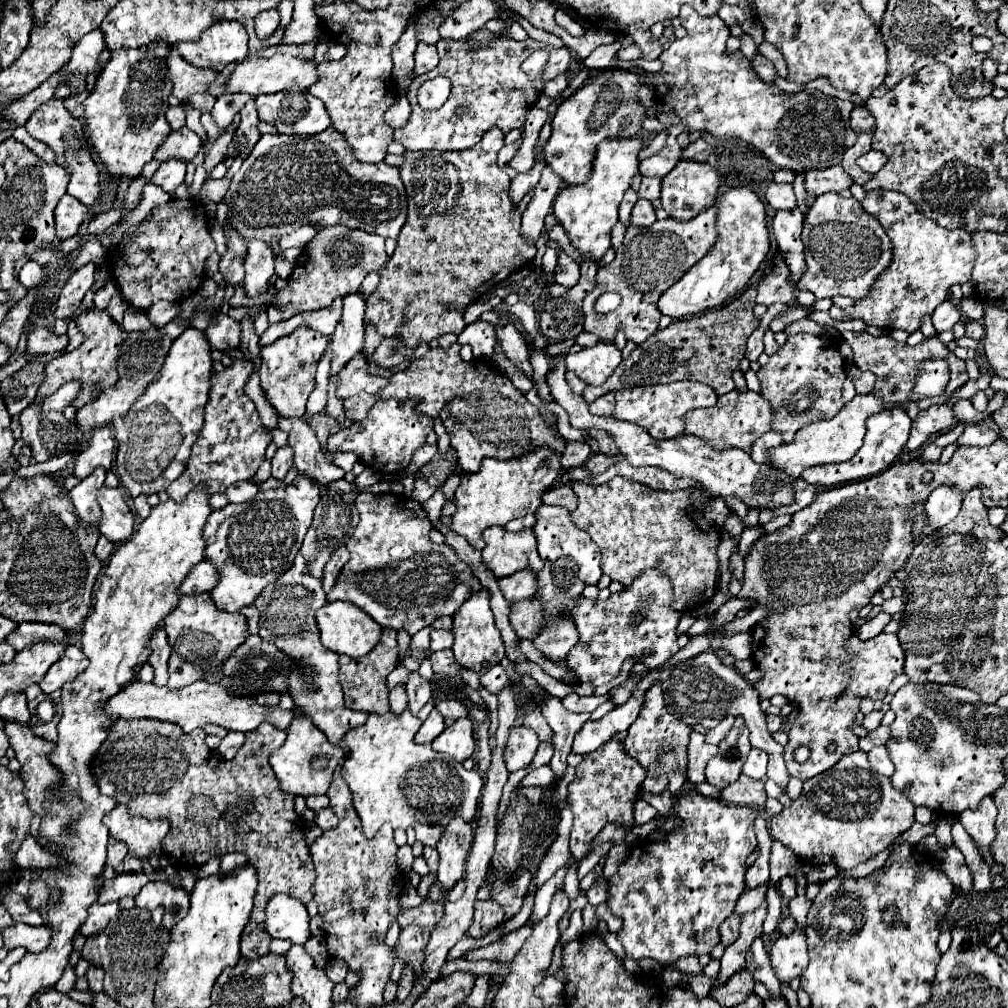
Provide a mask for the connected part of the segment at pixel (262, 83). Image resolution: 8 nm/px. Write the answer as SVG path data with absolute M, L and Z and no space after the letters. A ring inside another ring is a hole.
M249 55L243 61L235 63L233 73L225 81L225 93L249 93L249 95L263 95L263 93L277 93L285 89L309 89L317 81L317 69L313 63L301 59L301 57L289 57L289 55L273 55L273 57L259 57Z

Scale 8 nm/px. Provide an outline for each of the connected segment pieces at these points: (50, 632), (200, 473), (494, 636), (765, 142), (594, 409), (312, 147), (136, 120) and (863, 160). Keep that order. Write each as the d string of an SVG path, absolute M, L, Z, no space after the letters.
M21 623L17 631L13 631L7 637L7 643L11 643L17 651L37 643L37 641L57 641L61 643L65 639L65 629L59 625L39 625L39 623Z
M235 357L231 367L225 367L221 373L211 373L211 391L205 405L205 425L197 443L193 445L193 453L183 475L167 487L167 495L175 503L181 503L185 495L197 485L203 485L209 495L223 493L237 481L249 481L263 463L265 449L271 443L271 433L261 423L253 401L245 393L245 383L253 371L255 365L251 361Z
M477 591L473 593L453 615L453 637L455 637L455 643L453 643L453 653L455 653L455 659L461 667L467 667L467 669L473 669L473 671L481 671L483 667L491 667L491 665L497 665L501 663L501 659L505 657L505 645L503 645L503 639L501 639L501 633L499 629L495 627L495 617L493 617L493 611L489 607L489 591Z
M689 5L681 9L679 13L681 25L685 27L687 35L683 39L677 39L669 45L665 53L661 53L661 71L653 73L649 83L655 89L657 101L663 101L665 105L673 107L673 113L681 119L679 125L671 125L667 131L667 143L665 147L651 155L649 159L641 161L639 169L645 177L665 177L677 162L681 159L681 148L675 148L675 139L683 131L707 131L713 137L727 141L727 139L741 139L753 147L757 147L769 161L773 161L779 169L791 169L795 173L799 171L811 171L811 169L827 169L831 165L841 163L841 155L847 147L853 147L857 141L855 131L849 127L849 115L853 111L851 101L841 101L829 95L823 95L819 91L799 91L799 93L783 93L775 85L769 85L757 77L757 73L751 69L751 61L741 53L727 53L726 42L729 39L727 25L719 19L719 15L703 17L695 13Z
M607 393L597 401L589 403L589 409L593 415L605 415L605 417L613 415L613 407L615 407L615 393Z
M333 127L317 135L261 135L261 141L235 173L225 195L225 203L229 207L227 217L231 225L245 239L261 239L269 243L273 237L289 235L305 223L317 223L319 227L341 223L351 229L363 229L381 237L397 239L407 219L407 195L399 169L389 167L383 161L377 165L359 165L351 147L343 141L343 135Z
M163 41L151 43L147 47L139 47L139 49L115 51L111 61L103 67L101 75L97 77L93 93L83 101L89 141L91 141L93 149L99 153L99 159L105 165L107 173L115 179L139 177L143 171L143 165L153 159L153 153L157 151L157 147L171 133L171 127L165 119L165 111L169 107L167 99L171 95L171 81L167 77L167 63L165 63L167 53L169 53L169 45Z
M869 151L869 153L865 153L863 157L857 159L857 165L859 165L865 173L869 173L869 175L877 173L885 163L887 163L887 155L885 155L885 153L875 153L875 151Z

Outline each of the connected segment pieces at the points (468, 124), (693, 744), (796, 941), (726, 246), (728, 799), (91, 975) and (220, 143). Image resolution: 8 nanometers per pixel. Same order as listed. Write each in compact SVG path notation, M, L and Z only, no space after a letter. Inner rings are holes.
M499 37L483 47L469 47L467 39L441 39L437 43L439 51L439 65L437 69L417 75L413 83L407 89L407 99L411 103L411 119L409 123L395 131L393 139L405 145L409 151L423 151L423 149L437 149L437 151L461 151L473 147L485 131L491 127L499 127L501 131L521 129L525 123L525 113L535 105L539 99L545 81L557 77L559 73L567 71L569 65L569 49L547 49L549 59L543 69L543 79L529 79L521 71L521 63L535 51L541 49L541 45L533 39L525 41L511 41L505 37ZM437 75L447 75L451 79L451 95L449 99L437 109L437 111L423 111L417 103L417 89L423 85L423 81L433 79ZM467 107L467 113L457 115L455 109Z
M693 731L689 737L689 747L687 747L687 757L689 757L689 767L687 767L687 779L691 783L703 783L705 781L705 765L707 761L717 753L717 745L707 745L703 733Z
M797 925L791 935L779 937L771 951L771 965L779 977L779 981L789 983L795 977L801 977L803 969L807 967L807 943L805 943L805 931Z
M733 187L719 195L717 207L717 241L709 253L695 263L675 285L659 297L659 311L673 319L697 315L707 309L717 309L741 293L747 281L755 275L769 251L767 213L759 197L747 187Z
M741 775L739 781L727 785L727 789L721 793L721 801L731 805L747 805L747 807L763 807L767 799L767 793L763 789L763 781L751 779L747 775Z
M91 963L91 967L87 969L87 981L89 981L89 989L91 991L95 991L95 993L99 993L101 989L103 989L103 969L99 967L99 965L95 965L93 967L93 963Z
M235 125L225 127L225 129L221 131L221 135L215 139L215 143L211 145L211 151L209 151L209 155L207 155L205 163L203 163L207 171L211 171L217 163L221 163L221 161L227 157L227 147L229 147L233 135L235 135L235 129L237 129Z

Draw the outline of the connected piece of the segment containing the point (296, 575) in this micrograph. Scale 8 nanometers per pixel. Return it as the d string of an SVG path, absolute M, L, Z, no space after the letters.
M297 555L293 567L279 577L275 585L269 585L259 595L259 601L255 601L255 607L259 609L259 637L263 641L271 641L277 645L279 651L289 655L301 673L289 673L287 677L287 691L295 703L305 715L313 719L317 727L321 727L323 733L327 733L329 741L338 745L349 729L361 725L367 721L367 713L357 713L345 707L343 703L343 691L339 685L339 655L331 653L327 647L319 641L319 629L315 621L315 613L319 607L325 605L325 593L321 587L321 581L315 581L307 573L307 567L303 565L303 557Z

